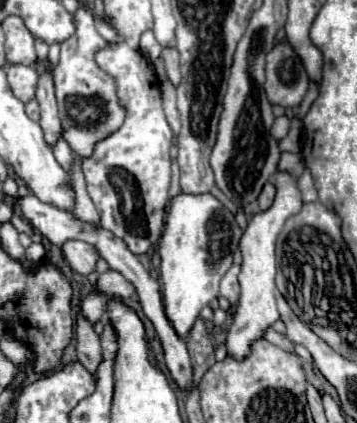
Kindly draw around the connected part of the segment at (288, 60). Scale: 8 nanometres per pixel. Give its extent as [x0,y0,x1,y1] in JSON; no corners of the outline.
[265,41,309,109]

